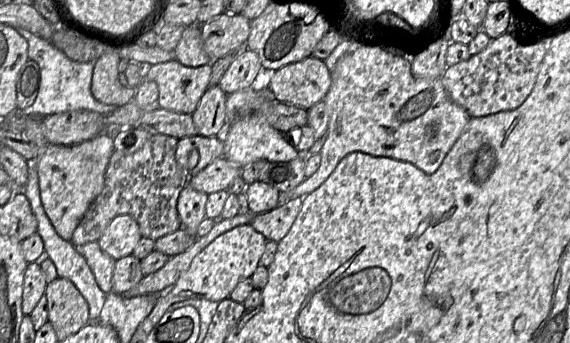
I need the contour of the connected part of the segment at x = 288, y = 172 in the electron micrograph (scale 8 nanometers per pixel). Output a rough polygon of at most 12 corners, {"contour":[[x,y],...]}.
{"contour":[[303,155],[241,167],[247,186],[261,181],[285,194],[304,181]]}

